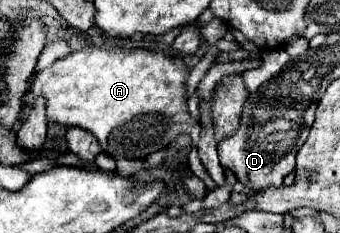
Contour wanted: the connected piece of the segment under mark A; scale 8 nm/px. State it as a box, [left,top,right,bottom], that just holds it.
[19,47,199,159]

